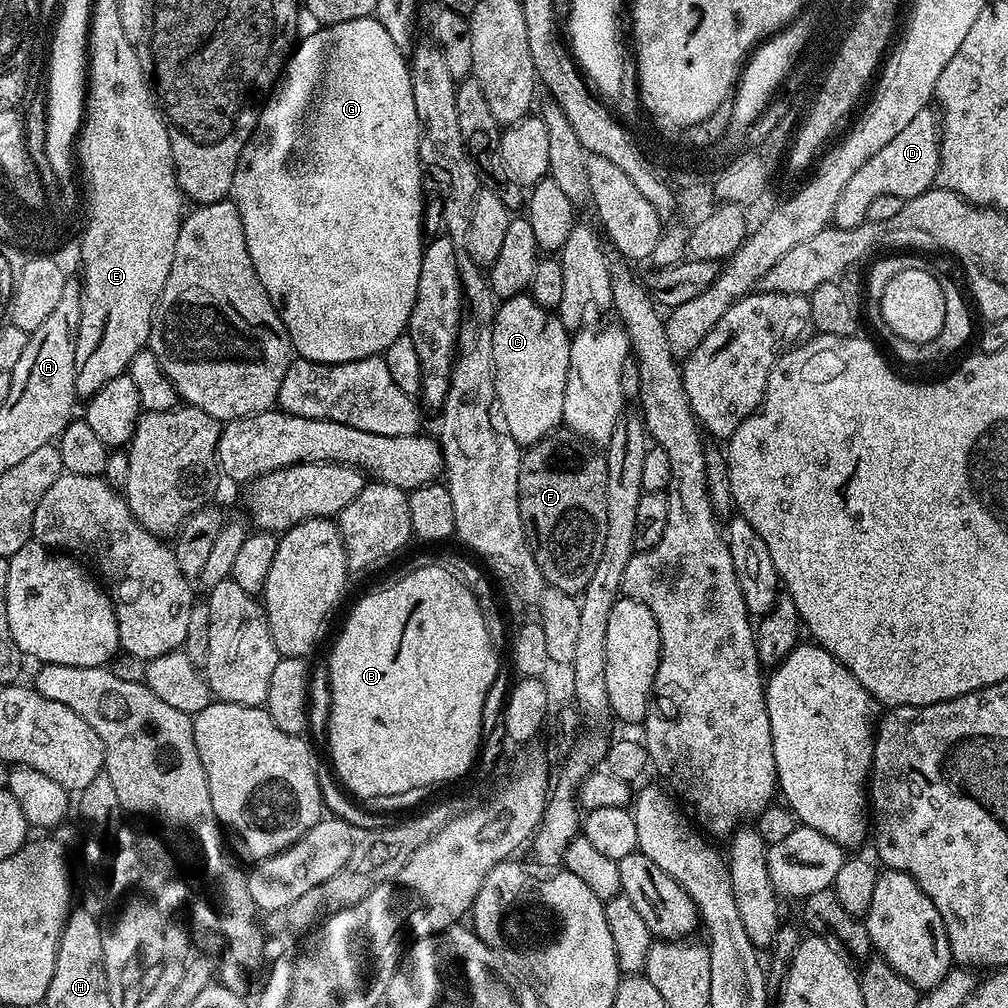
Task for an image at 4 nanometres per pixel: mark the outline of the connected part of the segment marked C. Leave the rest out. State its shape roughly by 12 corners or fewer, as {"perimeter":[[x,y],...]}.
{"perimeter":[[530,294],[492,320],[498,412],[517,444],[561,427],[570,329]]}

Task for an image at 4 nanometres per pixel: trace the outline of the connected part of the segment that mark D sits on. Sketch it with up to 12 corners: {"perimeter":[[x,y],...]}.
{"perimeter":[[942,120],[910,122],[854,178],[835,227],[866,219],[882,194],[904,201],[937,183]]}

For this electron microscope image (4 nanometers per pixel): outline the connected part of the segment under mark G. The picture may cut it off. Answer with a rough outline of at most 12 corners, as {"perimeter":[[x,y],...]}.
{"perimeter":[[293,47],[238,158],[299,359],[405,335],[426,247],[409,57]]}

